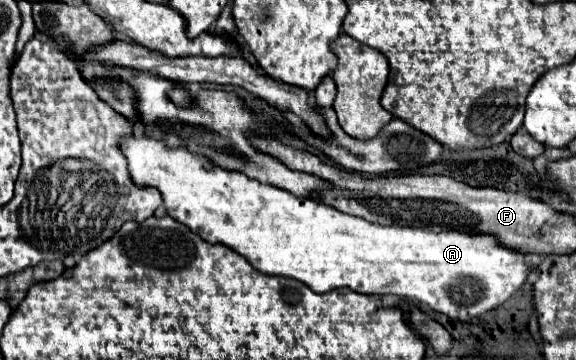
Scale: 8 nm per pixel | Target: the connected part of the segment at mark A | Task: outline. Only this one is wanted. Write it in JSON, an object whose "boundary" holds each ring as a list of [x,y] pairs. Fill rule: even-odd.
{"boundary":[[[129,138],[123,140],[131,178],[135,184],[159,188],[167,214],[189,226],[195,234],[211,244],[225,244],[245,256],[253,268],[271,276],[287,276],[301,280],[315,292],[335,288],[351,288],[371,296],[397,294],[427,304],[431,310],[447,314],[453,320],[471,320],[499,304],[521,288],[531,268],[511,250],[503,248],[493,236],[471,236],[461,232],[427,232],[411,226],[381,226],[363,218],[349,216],[313,198],[297,198],[287,190],[259,184],[241,172],[229,172],[209,164],[205,158],[191,154],[187,148],[169,148],[163,140]]]}

